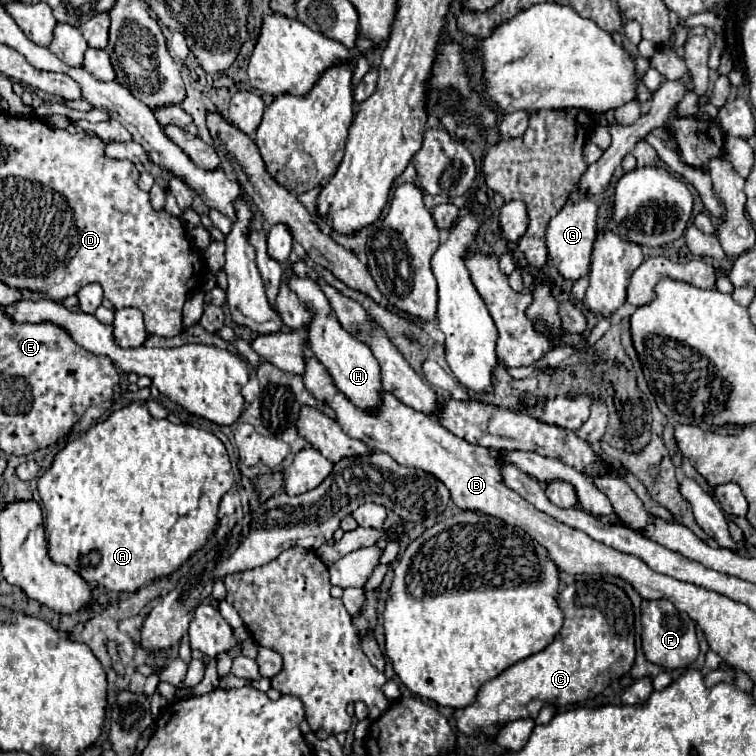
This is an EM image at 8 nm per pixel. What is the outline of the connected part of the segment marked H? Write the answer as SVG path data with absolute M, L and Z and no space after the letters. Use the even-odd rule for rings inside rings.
M285 266L285 282L297 294L297 298L303 302L303 306L307 306L307 310L311 310L315 314L315 318L313 318L313 322L309 326L309 348L311 348L311 352L327 368L327 372L331 374L335 386L359 410L375 414L379 410L379 406L381 406L381 394L385 392L385 388L381 384L381 366L379 366L377 358L371 354L371 348L367 344L359 342L357 338L353 338L347 330L343 330L339 326L337 320L333 320L329 316L329 312L331 312L329 300L323 294L321 286L313 278L297 276L297 274L293 274L291 266Z

